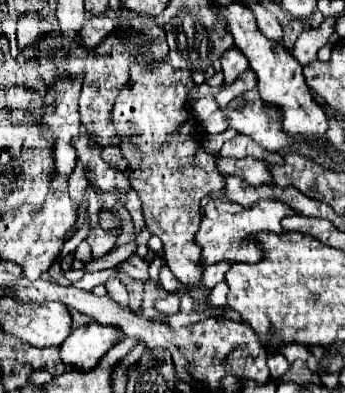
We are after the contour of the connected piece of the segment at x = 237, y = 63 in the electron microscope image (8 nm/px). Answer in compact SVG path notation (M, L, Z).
M230 46L222 54L222 72L224 72L226 84L232 84L232 80L236 80L236 76L240 76L240 72L244 72L244 68L248 66L250 66L248 58L236 46Z

